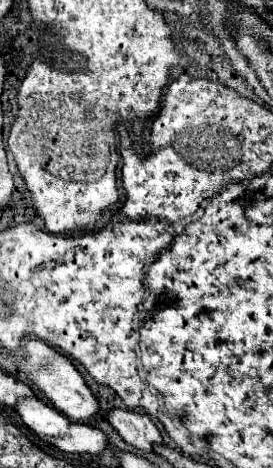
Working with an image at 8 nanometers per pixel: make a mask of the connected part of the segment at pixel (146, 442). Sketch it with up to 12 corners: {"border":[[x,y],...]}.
{"border":[[106,410],[106,420],[134,448],[150,452],[162,442],[142,412]]}

